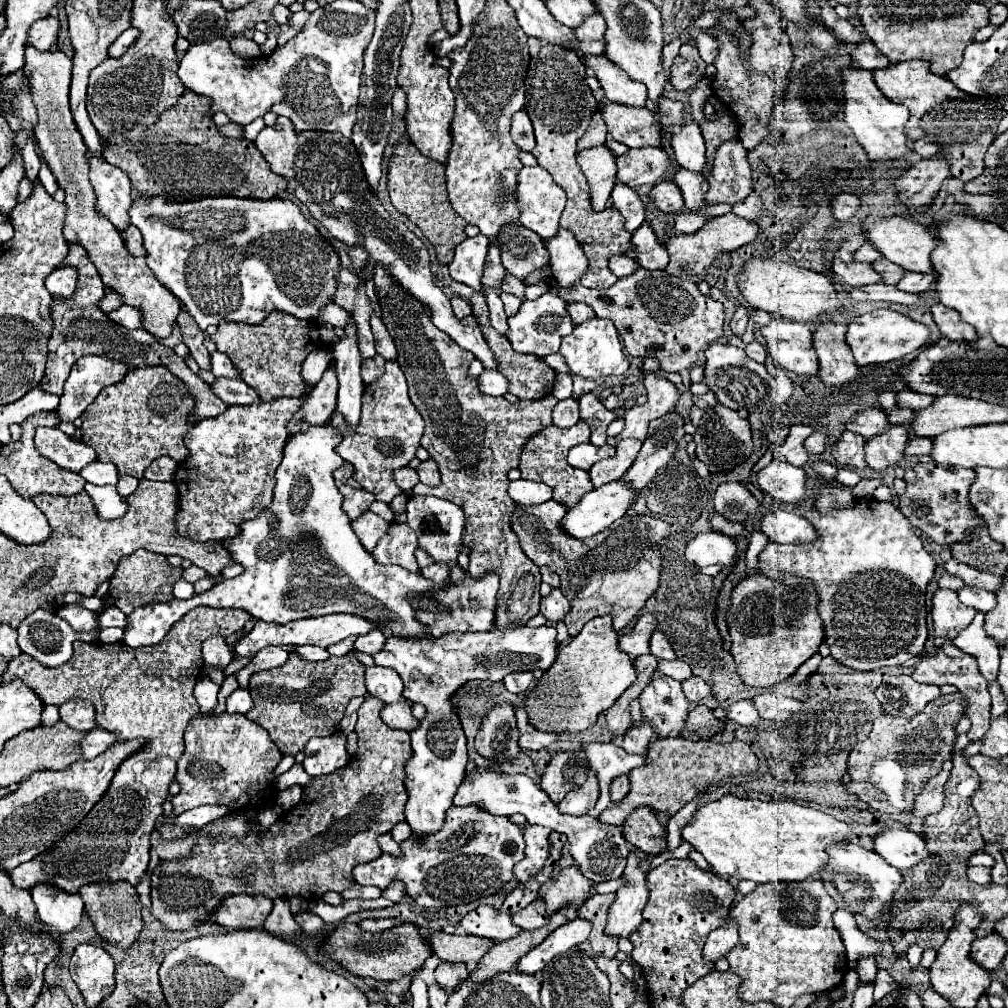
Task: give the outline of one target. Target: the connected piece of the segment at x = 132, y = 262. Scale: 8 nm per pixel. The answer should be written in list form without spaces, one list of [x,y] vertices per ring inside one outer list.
[[[26,45],[26,65],[24,73],[30,83],[30,95],[38,111],[38,123],[34,127],[34,135],[38,139],[40,155],[46,165],[54,173],[58,185],[66,191],[66,221],[64,221],[64,237],[68,243],[78,241],[88,251],[88,257],[94,261],[98,273],[102,275],[104,287],[120,293],[124,303],[142,309],[144,313],[144,329],[154,337],[164,339],[170,337],[176,317],[182,311],[182,303],[156,279],[152,269],[146,263],[146,257],[134,257],[128,253],[120,233],[94,213],[94,193],[90,191],[88,181],[88,159],[86,147],[82,145],[82,137],[78,137],[78,129],[74,125],[70,105],[68,105],[68,87],[70,87],[70,69],[72,59],[62,49],[38,51],[32,45]]]

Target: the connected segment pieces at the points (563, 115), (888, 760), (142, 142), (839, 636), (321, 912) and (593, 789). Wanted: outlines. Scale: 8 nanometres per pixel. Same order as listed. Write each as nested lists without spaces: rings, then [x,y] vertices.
[[[544,43],[538,57],[530,61],[526,75],[524,111],[530,115],[536,133],[536,147],[532,149],[532,155],[538,159],[538,165],[544,167],[552,175],[552,179],[566,191],[568,203],[562,211],[560,225],[576,235],[590,261],[588,273],[582,277],[580,283],[584,287],[610,287],[616,283],[616,277],[608,267],[608,259],[612,255],[634,251],[634,245],[632,233],[624,229],[624,217],[614,205],[604,211],[592,209],[588,181],[580,165],[576,163],[576,143],[588,129],[596,109],[598,101],[586,83],[586,67],[582,59],[574,51],[558,49],[554,45]]]
[[[924,711],[912,719],[880,715],[872,721],[868,737],[854,745],[850,753],[850,765],[846,765],[846,787],[876,811],[912,811],[914,797],[926,787],[928,779],[942,771],[942,763],[952,759],[954,741],[956,725],[938,725]]]
[[[190,89],[178,99],[176,107],[166,111],[152,127],[134,127],[126,133],[118,133],[112,145],[104,145],[102,157],[120,167],[132,181],[134,191],[140,197],[162,197],[172,201],[194,201],[204,197],[218,195],[234,195],[234,197],[254,197],[254,199],[274,199],[280,191],[286,191],[286,177],[274,173],[270,165],[264,161],[262,153],[248,139],[232,139],[224,137],[212,119],[206,117],[210,109],[210,99],[198,97]]]
[[[856,499],[852,507],[836,511],[828,517],[808,511],[806,519],[812,521],[820,537],[810,545],[780,545],[768,541],[766,549],[760,553],[760,561],[766,561],[760,571],[768,577],[790,571],[814,581],[820,593],[818,613],[824,621],[824,635],[832,657],[852,669],[874,671],[886,665],[902,665],[904,661],[920,655],[928,639],[926,587],[934,577],[936,561],[924,549],[920,537],[896,505],[890,501],[880,503],[874,499]]]
[[[378,897],[374,901],[362,901],[362,899],[352,899],[352,901],[344,901],[342,905],[334,907],[334,905],[328,905],[324,903],[322,899],[318,899],[316,903],[310,903],[310,911],[316,913],[324,923],[338,923],[342,921],[344,917],[360,911],[360,909],[384,909],[384,907],[390,907],[394,905],[392,901],[384,899],[384,897]]]
[[[588,771],[588,779],[580,789],[570,791],[560,803],[558,809],[566,815],[574,815],[574,817],[582,817],[588,815],[588,811],[596,805],[598,799],[598,781],[594,777],[594,773]]]

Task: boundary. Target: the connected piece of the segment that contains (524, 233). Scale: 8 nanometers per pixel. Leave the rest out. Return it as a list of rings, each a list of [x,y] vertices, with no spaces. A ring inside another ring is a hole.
[[[508,225],[498,237],[498,243],[502,251],[502,265],[518,279],[524,279],[528,273],[550,261],[542,237],[522,225]]]

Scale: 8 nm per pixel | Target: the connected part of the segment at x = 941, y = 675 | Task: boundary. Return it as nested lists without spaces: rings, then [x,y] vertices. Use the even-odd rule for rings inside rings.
[[[952,641],[944,643],[932,657],[924,657],[916,667],[912,677],[920,683],[932,683],[932,685],[956,685],[960,693],[964,693],[964,699],[968,703],[964,715],[970,717],[972,727],[968,731],[970,741],[974,739],[982,739],[984,733],[990,729],[990,693],[988,693],[988,681],[982,677],[982,673],[978,671],[978,661],[964,653],[962,649],[958,649]]]

